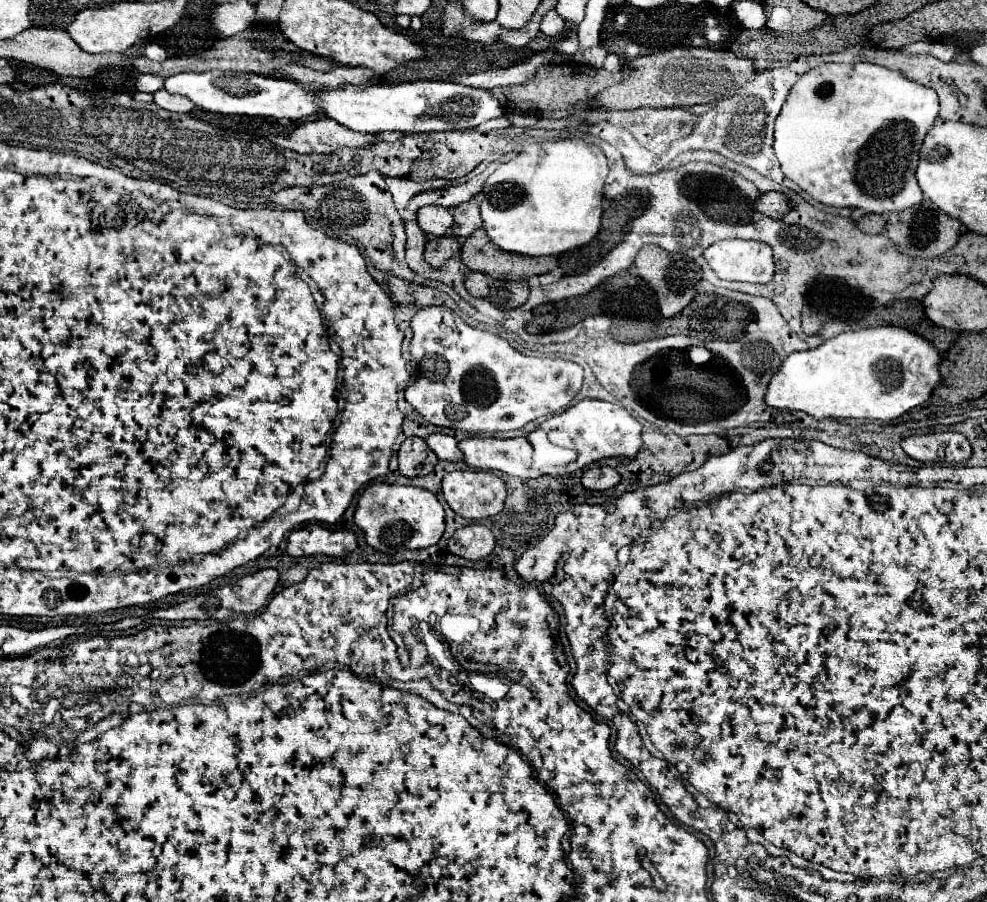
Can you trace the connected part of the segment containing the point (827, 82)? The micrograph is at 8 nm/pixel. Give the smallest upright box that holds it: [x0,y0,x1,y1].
[775,62,939,214]

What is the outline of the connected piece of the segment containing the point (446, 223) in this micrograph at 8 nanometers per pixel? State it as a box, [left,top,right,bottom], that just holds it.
[417,206,453,238]

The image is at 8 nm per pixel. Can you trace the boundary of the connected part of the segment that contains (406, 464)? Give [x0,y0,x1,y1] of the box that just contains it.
[397,438,437,478]

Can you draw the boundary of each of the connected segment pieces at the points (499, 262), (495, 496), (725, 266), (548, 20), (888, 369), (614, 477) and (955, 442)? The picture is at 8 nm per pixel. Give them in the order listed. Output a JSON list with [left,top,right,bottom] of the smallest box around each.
[[459,228,557,280],[441,472,505,520],[703,240,773,284],[541,10,565,38],[765,328,939,420],[581,466,621,490],[901,432,971,462]]

